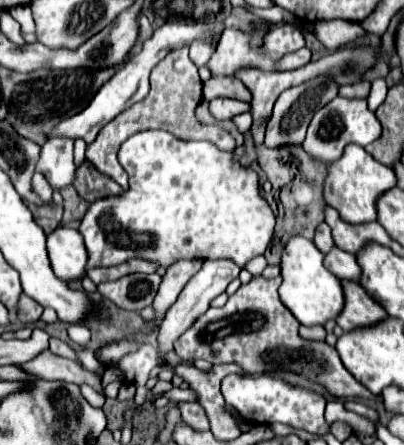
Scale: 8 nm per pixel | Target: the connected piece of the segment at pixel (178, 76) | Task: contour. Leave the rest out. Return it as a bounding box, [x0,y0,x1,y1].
[86,45,236,189]

